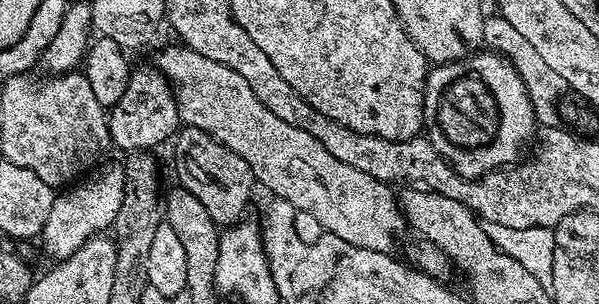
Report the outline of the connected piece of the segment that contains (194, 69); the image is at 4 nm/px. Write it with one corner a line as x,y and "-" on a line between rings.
181,45
166,46
158,54
157,69
165,74
174,88
174,98
178,101
178,116
185,125
195,126
208,136
212,136
224,148
236,152
252,168
255,183
267,186
274,193
275,199
296,204
325,233
340,236
340,240
348,240
348,244
356,244
356,248
368,248
376,252
391,253
395,248
398,230
407,229
406,219
402,217
402,208
396,194
393,194
387,183
368,176
352,168
352,164
344,164
336,160
316,136
308,136
308,132
300,132
300,128
292,128
285,120
280,120
273,112
268,112
260,100
256,100
256,92
248,88
248,80
232,68
224,68
224,64
216,64
216,60
208,60
208,56
200,56
200,52
192,52

